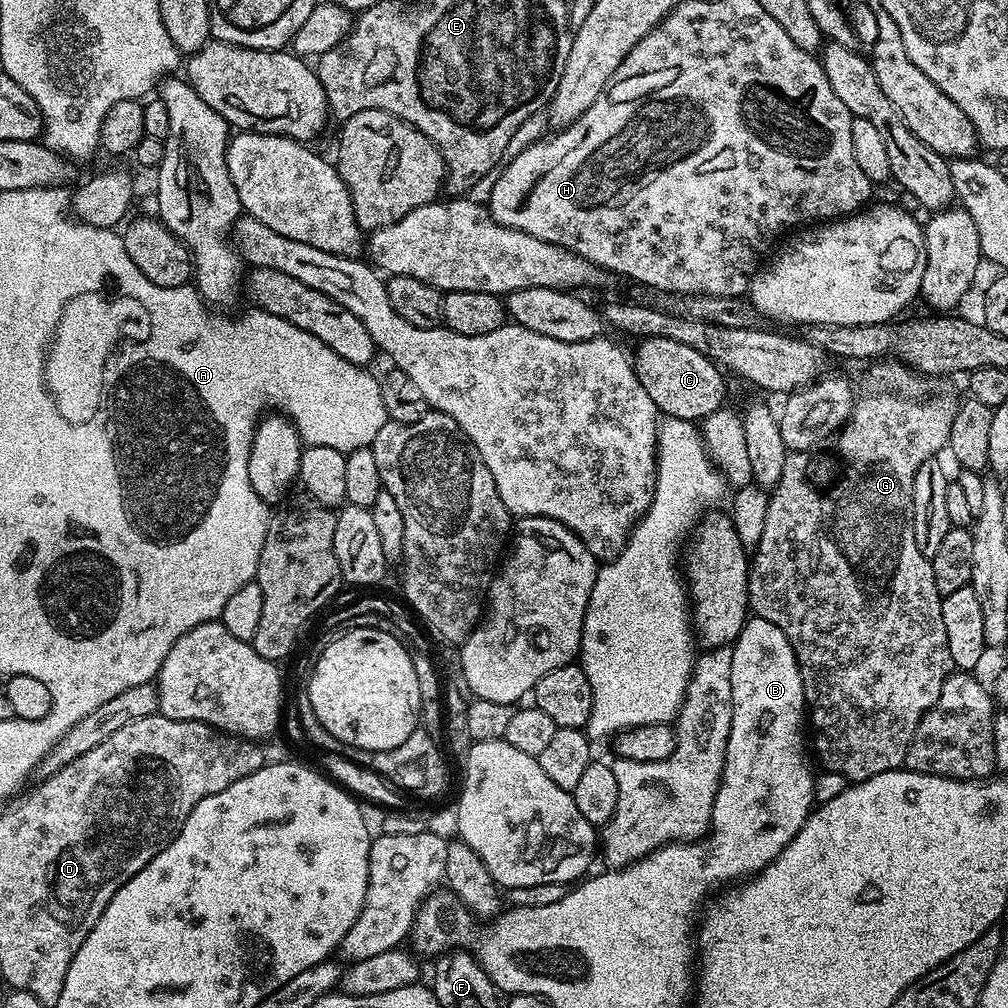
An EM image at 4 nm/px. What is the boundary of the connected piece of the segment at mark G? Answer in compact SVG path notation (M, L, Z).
M876 362L871 365L872 368L864 376L864 381L861 382L860 388L858 384L859 395L855 397L852 405L852 416L845 422L844 427L839 432L831 437L832 445L829 448L816 448L811 450L792 450L789 451L786 458L786 464L782 466L782 478L777 482L775 488L771 489L768 497L768 509L766 510L766 526L762 530L762 542L758 542L758 546L751 553L750 567L748 569L748 606L755 615L766 618L766 622L774 622L774 626L778 626L782 630L782 634L786 634L786 638L790 642L790 646L796 655L796 661L800 667L802 674L802 686L804 687L804 702L806 705L806 716L810 721L810 728L816 731L816 748L814 744L814 752L820 755L820 760L824 763L823 767L830 772L842 774L850 782L857 780L869 780L878 774L886 774L887 772L897 771L903 765L906 758L906 750L910 746L910 742L914 738L914 730L918 730L918 722L930 710L930 706L934 706L934 702L938 702L938 694L942 694L942 686L946 682L948 675L953 672L952 659L950 658L950 646L946 642L946 625L942 623L942 597L938 586L934 586L934 570L932 569L932 561L929 557L922 554L922 550L918 550L918 542L914 542L914 502L912 501L912 487L914 486L914 474L918 474L918 466L922 466L922 462L933 459L936 452L944 452L948 447L948 439L950 438L950 426L954 422L954 414L958 407L958 400L955 400L948 392L936 392L937 381L929 378L914 368L908 367L906 364L899 362Z

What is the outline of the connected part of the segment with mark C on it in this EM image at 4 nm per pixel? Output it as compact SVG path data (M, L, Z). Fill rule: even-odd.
M650 336L641 339L639 343L636 356L634 352L634 367L638 382L642 382L646 394L650 394L657 412L673 420L702 422L707 416L717 415L725 407L725 373L720 365L698 354L694 346L674 342L674 338Z

